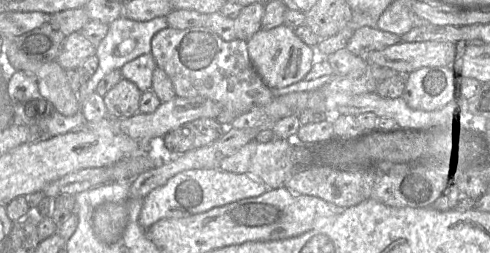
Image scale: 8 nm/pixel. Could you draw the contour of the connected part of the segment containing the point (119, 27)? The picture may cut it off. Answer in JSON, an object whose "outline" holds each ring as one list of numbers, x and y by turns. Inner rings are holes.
{"outline":[[158,16,148,21,134,21,128,18,119,17,109,23,109,29,106,36,98,44,95,55,98,57,98,68,95,73,89,77,88,81,81,85,77,92,78,100,82,104,88,96,95,92,100,80,109,72,115,69,121,69,123,65,137,58,140,55,151,52,151,40,153,36,168,27,166,16]]}

